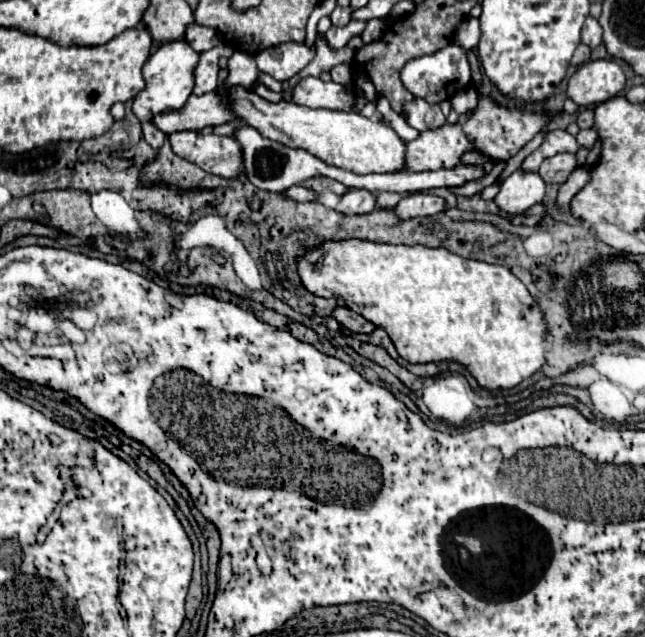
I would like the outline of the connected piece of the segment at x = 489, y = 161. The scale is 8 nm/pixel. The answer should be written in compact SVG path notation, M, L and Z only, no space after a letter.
M468 150L460 156L460 164L464 166L478 166L478 168L484 168L484 174L490 174L490 170L498 164L494 158L478 152L478 150Z

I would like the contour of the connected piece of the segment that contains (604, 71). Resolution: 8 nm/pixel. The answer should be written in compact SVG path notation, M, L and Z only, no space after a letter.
M615 59L590 60L568 80L568 98L580 108L590 108L614 98L626 86L626 76Z

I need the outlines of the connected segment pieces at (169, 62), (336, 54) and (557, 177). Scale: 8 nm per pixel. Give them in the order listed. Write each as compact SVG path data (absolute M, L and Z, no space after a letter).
M176 40L176 42L166 42L162 44L144 64L142 68L142 76L144 76L144 90L140 90L134 96L134 104L132 104L132 112L138 116L138 120L142 122L142 130L144 130L144 138L152 148L160 148L166 140L164 132L158 132L158 128L152 126L152 116L164 112L164 110L176 110L182 108L194 88L194 66L198 62L198 52L194 52L184 40Z
M316 34L316 40L318 40L318 46L316 46L316 54L314 54L312 62L298 76L294 76L290 80L290 86L294 86L304 76L320 76L324 70L330 70L330 68L334 68L338 64L344 64L344 62L346 64L352 62L352 58L354 58L354 50L352 48L344 46L344 48L334 50L334 48L328 46L324 34Z
M556 154L552 158L544 158L540 164L540 176L548 184L562 184L570 176L570 172L576 168L576 156L574 154Z

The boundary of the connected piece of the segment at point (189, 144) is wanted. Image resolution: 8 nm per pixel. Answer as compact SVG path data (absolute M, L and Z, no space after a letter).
M194 130L170 134L172 150L202 170L220 178L238 178L244 170L242 148L230 136L200 134Z

